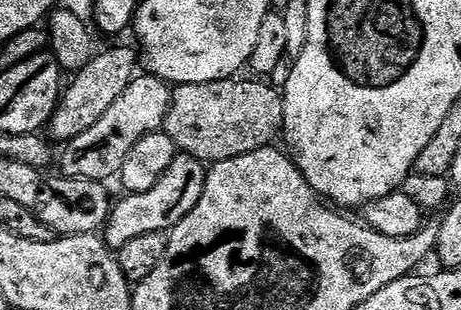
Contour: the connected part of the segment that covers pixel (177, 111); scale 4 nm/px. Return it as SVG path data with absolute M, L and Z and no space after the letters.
M226 77L206 83L178 83L172 88L173 100L169 106L163 130L171 137L171 141L177 146L180 154L190 155L206 165L212 165L227 161L231 157L243 157L243 153L268 147L274 142L273 138L276 135L278 138L282 134L285 126L286 96L282 92L280 95L269 81L249 79Z

